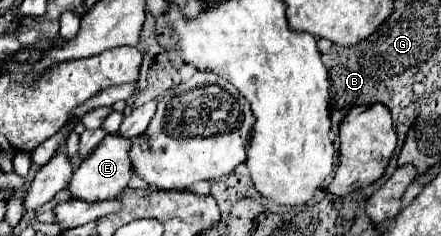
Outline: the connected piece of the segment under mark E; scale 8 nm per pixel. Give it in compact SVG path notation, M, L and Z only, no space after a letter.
M116 133L106 135L104 141L74 169L72 179L68 183L68 191L72 193L72 197L86 201L86 203L96 203L96 201L106 201L106 199L118 197L128 187L128 181L132 177L128 149L134 143L142 145L142 135L134 137L134 139L126 139L126 137L120 137Z

